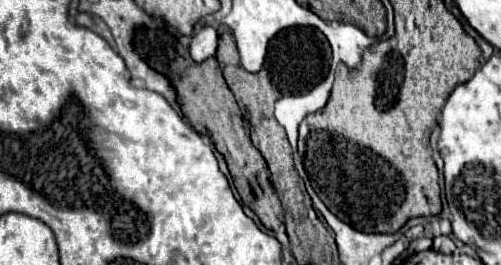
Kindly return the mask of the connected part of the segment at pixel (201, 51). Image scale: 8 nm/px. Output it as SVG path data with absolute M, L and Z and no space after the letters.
M203 27L199 33L195 33L191 37L189 53L191 53L193 61L201 63L201 61L213 57L215 51L217 51L217 31L215 31L215 27Z

